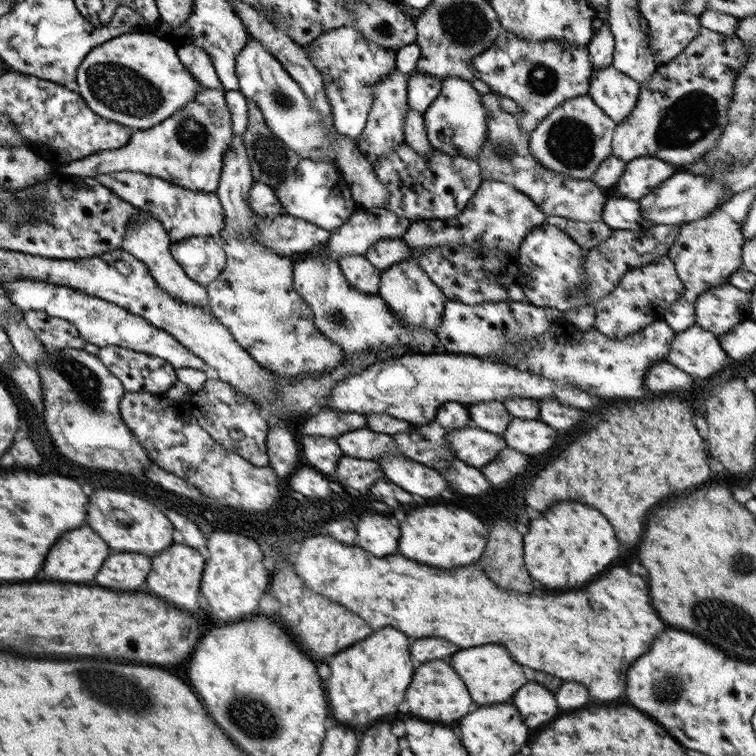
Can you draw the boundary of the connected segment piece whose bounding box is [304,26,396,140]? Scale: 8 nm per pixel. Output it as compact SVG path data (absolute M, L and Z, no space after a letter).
M345 26L318 34L304 48L306 58L317 69L330 106L333 128L356 140L365 126L368 108L372 103L372 84L395 69L395 49L385 49L369 42L359 31Z

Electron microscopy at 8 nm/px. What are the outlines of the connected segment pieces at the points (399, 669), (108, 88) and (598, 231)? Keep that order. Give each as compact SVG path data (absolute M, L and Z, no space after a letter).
M389 626L375 630L367 638L362 638L349 648L337 652L329 660L329 670L331 678L325 680L325 694L331 716L337 722L351 726L355 733L359 734L381 716L393 714L403 702L405 688L413 674L407 636Z
M146 30L127 32L106 40L103 44L91 48L85 54L84 60L81 60L81 64L77 65L75 84L77 84L78 96L101 118L129 127L132 131L149 130L192 101L195 93L201 88L200 84L184 69L181 60L177 59L175 49L170 42L165 42L164 39Z
M546 216L544 220L551 226L560 228L575 244L585 249L603 242L611 232L611 229L601 221L583 222L558 216Z

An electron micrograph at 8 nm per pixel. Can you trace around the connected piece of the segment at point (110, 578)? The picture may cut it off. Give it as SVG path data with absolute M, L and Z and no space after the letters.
M119 552L119 554L109 554L105 562L101 564L99 572L95 574L95 584L103 588L113 588L113 590L139 590L143 586L143 578L146 578L150 569L150 558L133 554L133 552Z

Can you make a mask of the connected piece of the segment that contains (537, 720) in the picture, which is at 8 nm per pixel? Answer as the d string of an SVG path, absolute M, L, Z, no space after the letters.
M523 684L511 698L513 706L519 710L521 718L525 720L527 728L535 728L541 726L545 722L549 722L551 718L555 718L557 714L557 706L553 700L554 694L549 690L545 690L539 684Z

